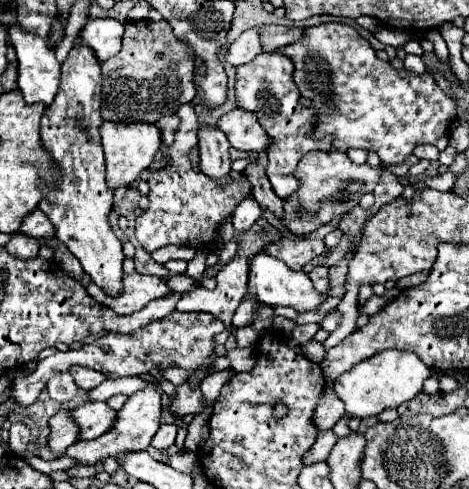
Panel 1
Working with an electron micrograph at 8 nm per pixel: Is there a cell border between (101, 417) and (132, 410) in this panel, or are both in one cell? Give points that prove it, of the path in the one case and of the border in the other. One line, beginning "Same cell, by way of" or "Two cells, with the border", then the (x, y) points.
Two cells, with the border (78, 438), (80, 440), (100, 438), (100, 436), (109, 432), (109, 429), (112, 429), (113, 425), (116, 424), (117, 412)

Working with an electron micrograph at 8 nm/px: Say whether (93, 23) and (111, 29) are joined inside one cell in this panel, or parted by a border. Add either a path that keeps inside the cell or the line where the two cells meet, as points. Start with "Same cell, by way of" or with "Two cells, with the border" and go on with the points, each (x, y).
Same cell, by way of (102, 27)

